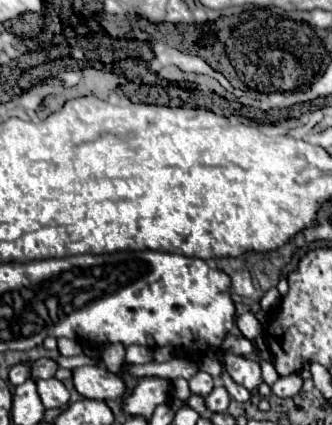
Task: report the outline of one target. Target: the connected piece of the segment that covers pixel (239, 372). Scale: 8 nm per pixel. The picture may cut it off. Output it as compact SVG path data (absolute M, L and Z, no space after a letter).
M226 353L224 359L226 371L230 373L230 377L238 383L244 385L246 389L254 391L260 383L262 383L262 371L260 371L260 363L254 359L242 359L238 355Z

